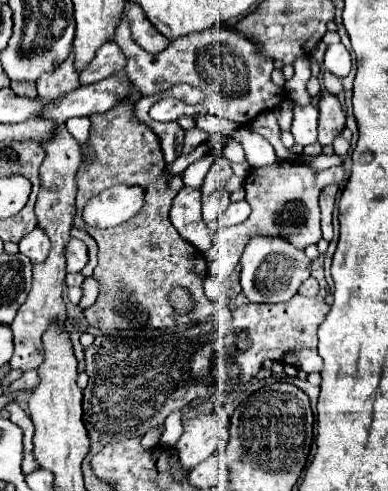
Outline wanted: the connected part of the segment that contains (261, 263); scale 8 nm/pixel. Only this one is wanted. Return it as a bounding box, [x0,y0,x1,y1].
[241,237,311,303]

